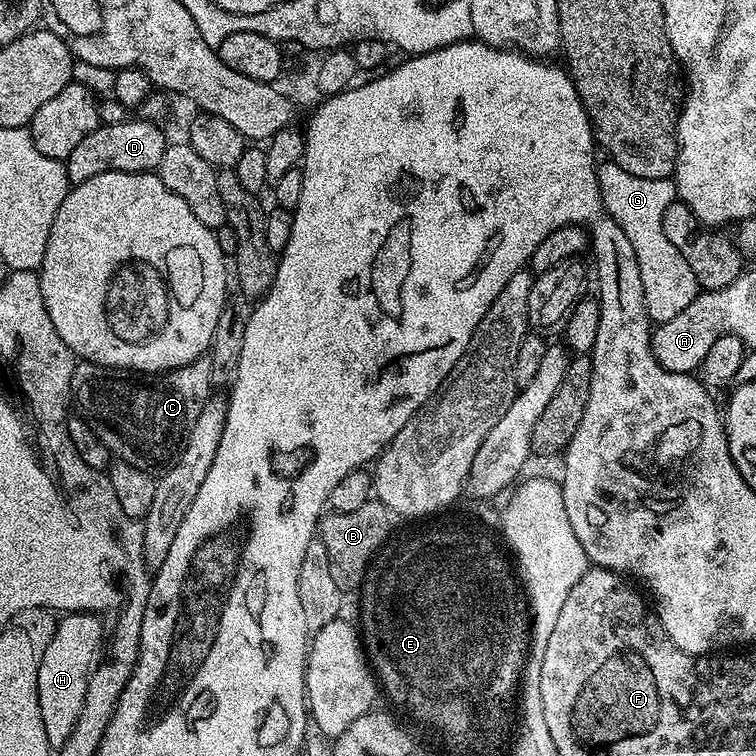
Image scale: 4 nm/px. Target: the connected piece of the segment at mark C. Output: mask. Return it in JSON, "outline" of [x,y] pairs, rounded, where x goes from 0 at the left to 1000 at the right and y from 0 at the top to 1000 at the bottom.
{"outline":[[[275,468],[239,487],[210,493],[209,500],[197,501],[201,503],[197,508],[190,504],[194,501],[189,496],[176,495],[163,487],[138,487],[134,481],[106,479],[101,483],[95,501],[94,533],[114,563],[130,574],[132,583],[148,597],[157,612],[206,627],[226,619],[241,601],[251,579],[251,569],[257,569],[257,558],[262,558],[262,548],[267,548],[267,537],[272,537],[282,522],[279,492],[279,474]]]}

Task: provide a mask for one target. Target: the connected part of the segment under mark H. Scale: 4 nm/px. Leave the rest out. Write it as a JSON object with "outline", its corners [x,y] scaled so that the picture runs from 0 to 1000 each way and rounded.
{"outline":[[[93,810],[75,820],[79,821],[75,823],[63,853],[58,860],[56,857],[50,868],[50,930],[56,934],[56,954],[69,992],[78,992],[93,976],[114,929],[116,903],[140,852],[140,825],[138,831],[132,821],[136,819],[131,813]]]}

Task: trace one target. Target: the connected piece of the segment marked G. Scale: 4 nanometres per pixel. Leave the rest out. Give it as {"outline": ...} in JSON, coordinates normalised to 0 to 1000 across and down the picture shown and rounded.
{"outline":[[[808,214],[795,216],[791,231],[803,284],[823,299],[828,315],[833,315],[833,325],[839,325],[839,336],[844,336],[844,357],[849,357],[849,384],[857,417],[868,429],[880,429],[892,421],[892,415],[902,415],[902,410],[907,410],[907,405],[913,405],[923,390],[913,347],[907,347],[897,325],[881,315],[878,303],[881,278],[896,263],[893,242],[888,237],[844,235],[844,230],[833,230],[823,225],[823,220]]]}

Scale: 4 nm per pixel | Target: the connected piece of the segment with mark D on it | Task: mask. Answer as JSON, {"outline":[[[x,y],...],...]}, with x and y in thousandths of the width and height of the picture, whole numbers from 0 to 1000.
{"outline":[[[171,156],[155,164],[134,164],[94,201],[87,213],[91,241],[95,246],[114,241],[142,228],[201,228],[214,214],[220,194],[217,175],[210,163]]]}

